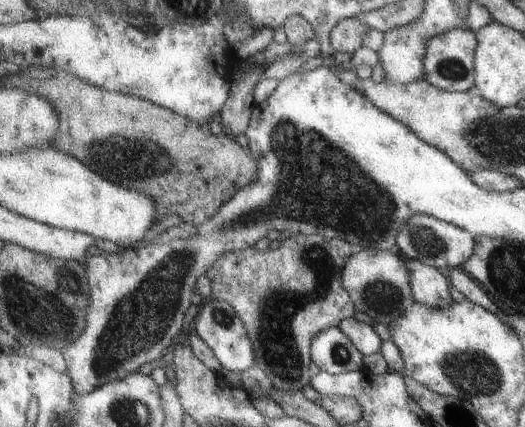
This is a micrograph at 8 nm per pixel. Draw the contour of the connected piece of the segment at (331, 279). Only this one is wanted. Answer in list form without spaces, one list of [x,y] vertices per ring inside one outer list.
[[[299,234],[287,238],[285,242],[281,242],[279,248],[273,250],[269,248],[261,252],[257,248],[247,248],[247,250],[223,254],[207,272],[207,278],[211,280],[213,298],[221,302],[229,302],[243,318],[255,346],[257,366],[271,368],[275,390],[301,394],[305,386],[311,386],[315,376],[311,374],[309,366],[311,362],[315,362],[313,360],[315,338],[329,328],[339,328],[347,318],[353,318],[355,312],[359,312],[357,302],[343,286],[345,264],[359,252],[363,252],[363,246],[355,246],[351,242],[329,240],[325,236]]]

